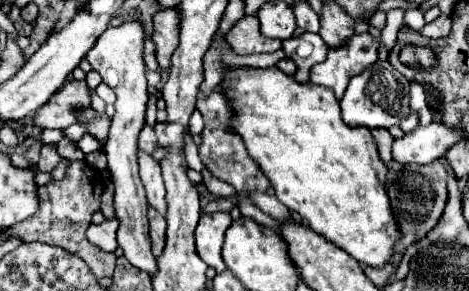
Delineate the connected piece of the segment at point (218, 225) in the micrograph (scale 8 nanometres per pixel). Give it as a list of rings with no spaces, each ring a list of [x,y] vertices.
[[[227,212],[201,214],[201,220],[195,230],[195,242],[201,260],[207,266],[215,268],[217,272],[225,270],[225,262],[221,260],[221,246],[229,224],[231,224],[231,216]]]

